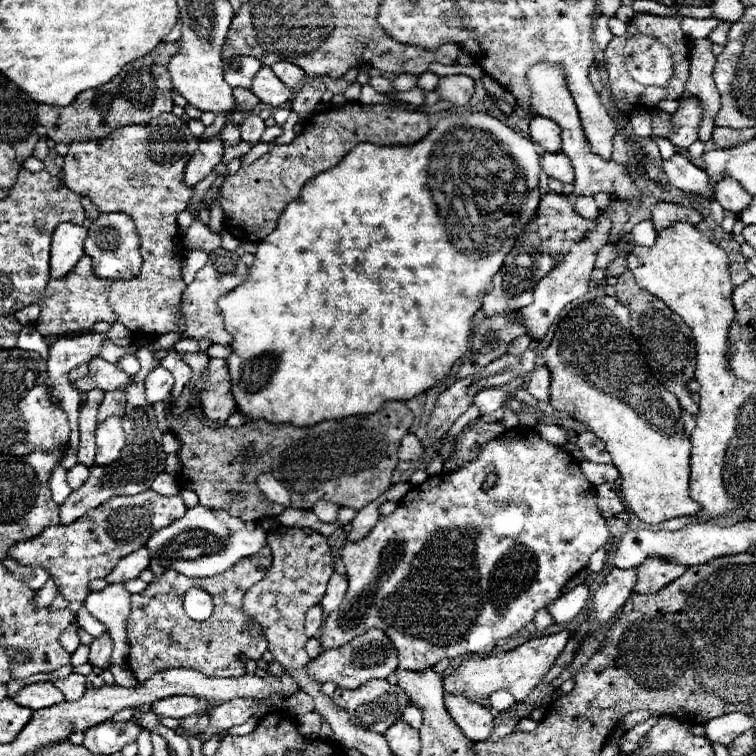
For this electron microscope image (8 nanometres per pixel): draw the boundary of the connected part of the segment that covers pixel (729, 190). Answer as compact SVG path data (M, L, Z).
M720 180L720 184L716 184L714 192L716 192L716 200L722 204L722 208L734 212L736 216L740 216L740 212L744 212L752 202L752 196L748 196L740 188L740 184L736 184L736 180Z

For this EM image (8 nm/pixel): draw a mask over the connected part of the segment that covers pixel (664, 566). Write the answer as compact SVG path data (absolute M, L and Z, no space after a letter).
M644 560L644 564L636 570L636 586L632 592L640 594L654 594L668 586L672 580L676 580L686 568L680 568L678 564L668 564L666 560Z

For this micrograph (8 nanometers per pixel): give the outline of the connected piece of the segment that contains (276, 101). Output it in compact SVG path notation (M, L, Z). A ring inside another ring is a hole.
M262 66L256 74L252 88L250 88L264 104L270 104L274 108L286 104L292 98L292 90L272 72L270 66Z

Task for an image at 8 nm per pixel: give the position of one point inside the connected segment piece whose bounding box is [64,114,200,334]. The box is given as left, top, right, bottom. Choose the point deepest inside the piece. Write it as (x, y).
(139, 170)

